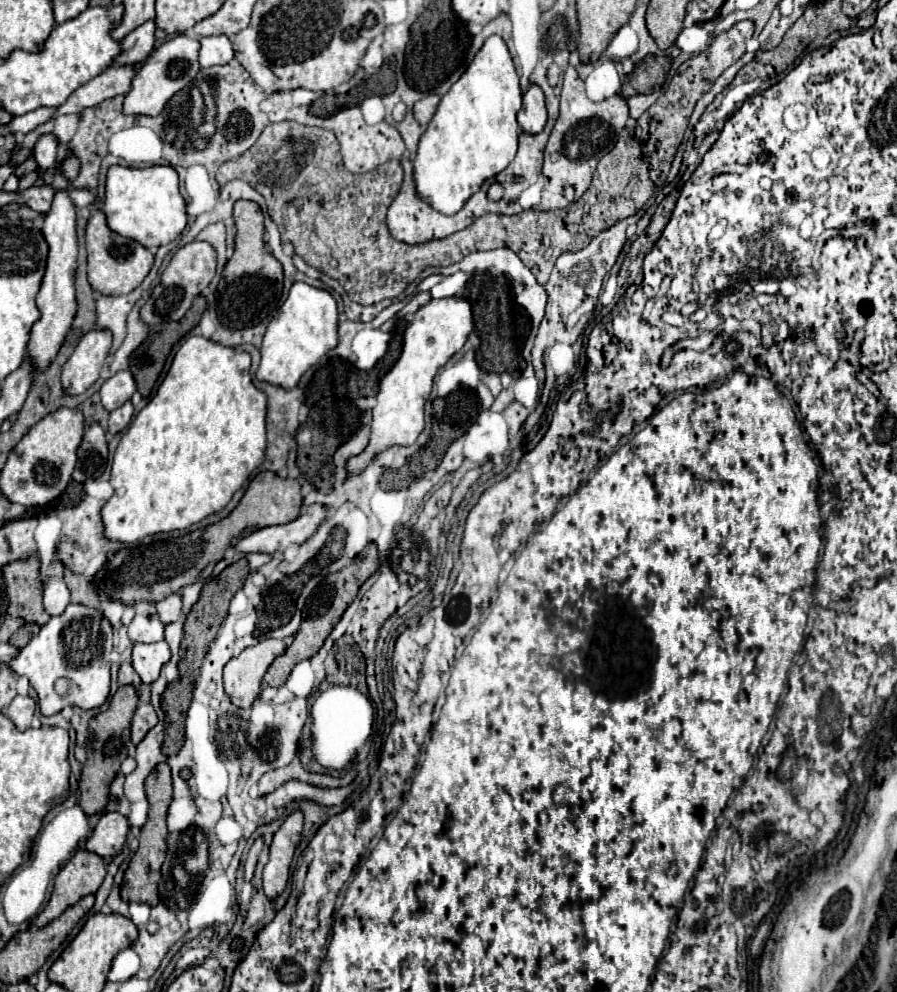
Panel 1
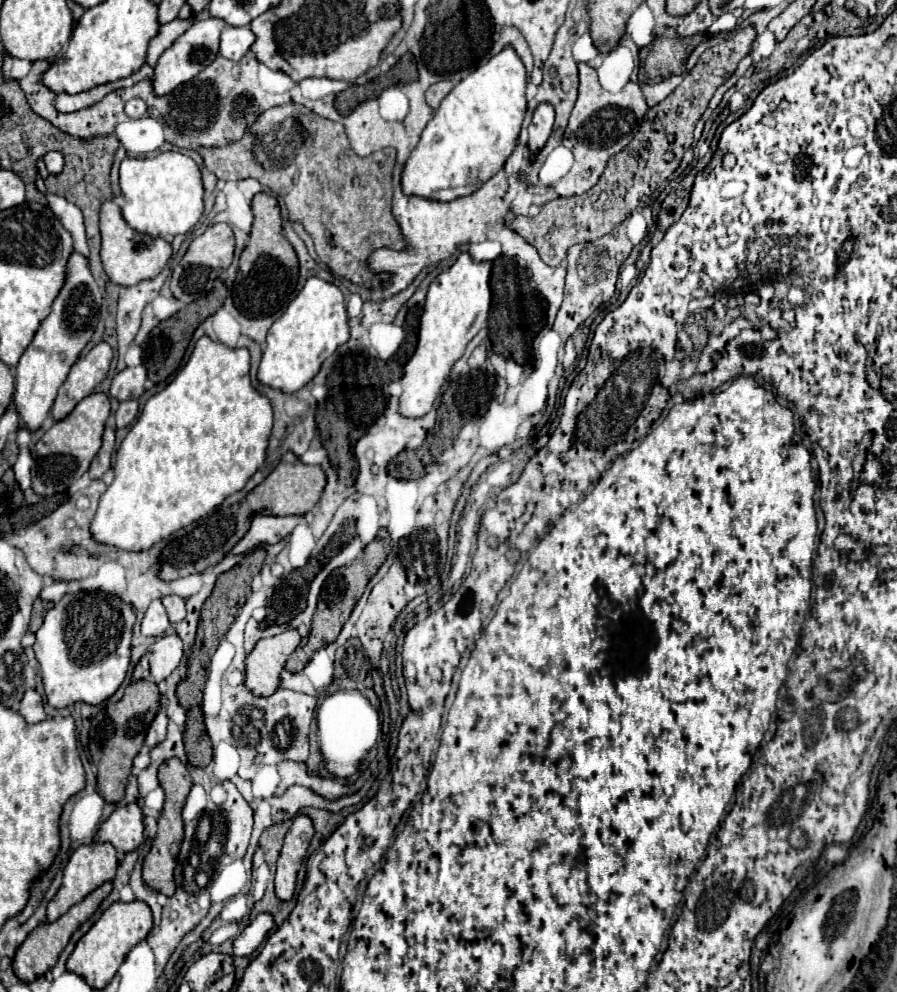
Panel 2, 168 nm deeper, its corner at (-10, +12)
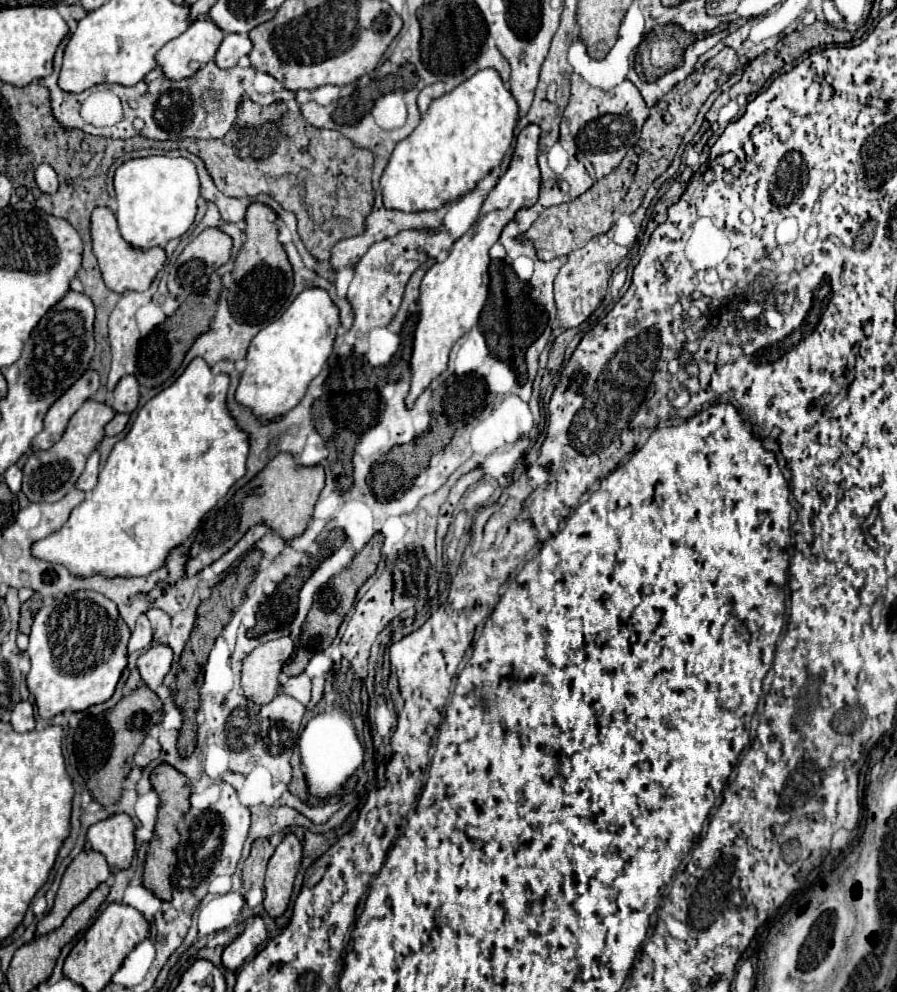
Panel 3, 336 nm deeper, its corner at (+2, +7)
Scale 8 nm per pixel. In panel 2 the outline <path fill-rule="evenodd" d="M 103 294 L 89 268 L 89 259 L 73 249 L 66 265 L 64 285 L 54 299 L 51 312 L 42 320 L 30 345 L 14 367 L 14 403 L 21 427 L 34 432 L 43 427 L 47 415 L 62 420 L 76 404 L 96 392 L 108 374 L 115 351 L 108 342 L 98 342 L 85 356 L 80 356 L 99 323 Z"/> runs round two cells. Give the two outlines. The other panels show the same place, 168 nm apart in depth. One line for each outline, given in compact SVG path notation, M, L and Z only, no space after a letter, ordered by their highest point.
M73 249L66 265L64 285L62 285L58 296L54 299L51 312L42 320L40 327L34 333L30 345L28 345L24 354L20 357L18 365L13 369L15 375L13 399L21 419L21 427L26 427L32 432L43 427L43 422L47 419L47 415L51 413L51 408L54 405L60 385L66 381L72 365L77 362L82 350L91 340L94 327L99 323L102 303L103 294L101 294L101 289L92 276L89 268L89 259Z
M98 342L85 356L78 357L69 370L66 381L60 385L51 415L55 421L62 420L76 404L96 392L108 374L115 351L108 342Z

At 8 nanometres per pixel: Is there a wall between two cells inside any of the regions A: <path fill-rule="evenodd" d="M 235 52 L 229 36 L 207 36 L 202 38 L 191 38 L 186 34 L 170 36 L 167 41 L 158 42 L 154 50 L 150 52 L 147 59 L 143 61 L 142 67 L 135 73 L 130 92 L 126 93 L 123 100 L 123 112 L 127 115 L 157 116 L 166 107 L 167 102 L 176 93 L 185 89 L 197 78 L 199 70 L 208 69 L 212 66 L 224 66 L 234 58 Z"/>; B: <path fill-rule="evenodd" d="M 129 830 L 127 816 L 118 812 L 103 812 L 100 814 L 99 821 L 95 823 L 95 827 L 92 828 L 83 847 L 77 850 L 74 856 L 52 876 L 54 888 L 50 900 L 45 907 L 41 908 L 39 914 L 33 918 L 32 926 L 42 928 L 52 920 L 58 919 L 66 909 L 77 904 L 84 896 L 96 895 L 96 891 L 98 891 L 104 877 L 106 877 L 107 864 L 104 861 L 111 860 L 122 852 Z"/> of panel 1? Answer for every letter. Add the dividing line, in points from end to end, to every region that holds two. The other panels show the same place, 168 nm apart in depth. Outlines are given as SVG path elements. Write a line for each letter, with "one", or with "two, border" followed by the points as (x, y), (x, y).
A: two, border (201, 38), (198, 50), (198, 65), (201, 68)
B: two, border (83, 848), (97, 853), (104, 860)

